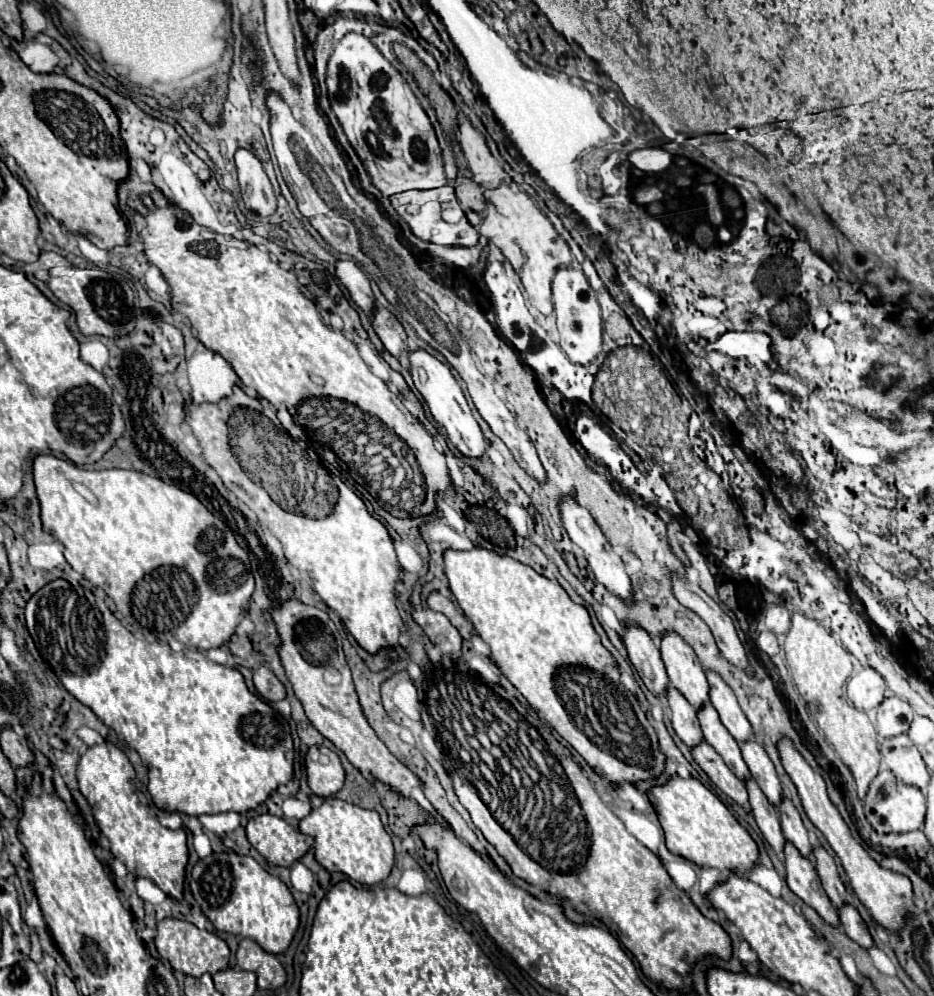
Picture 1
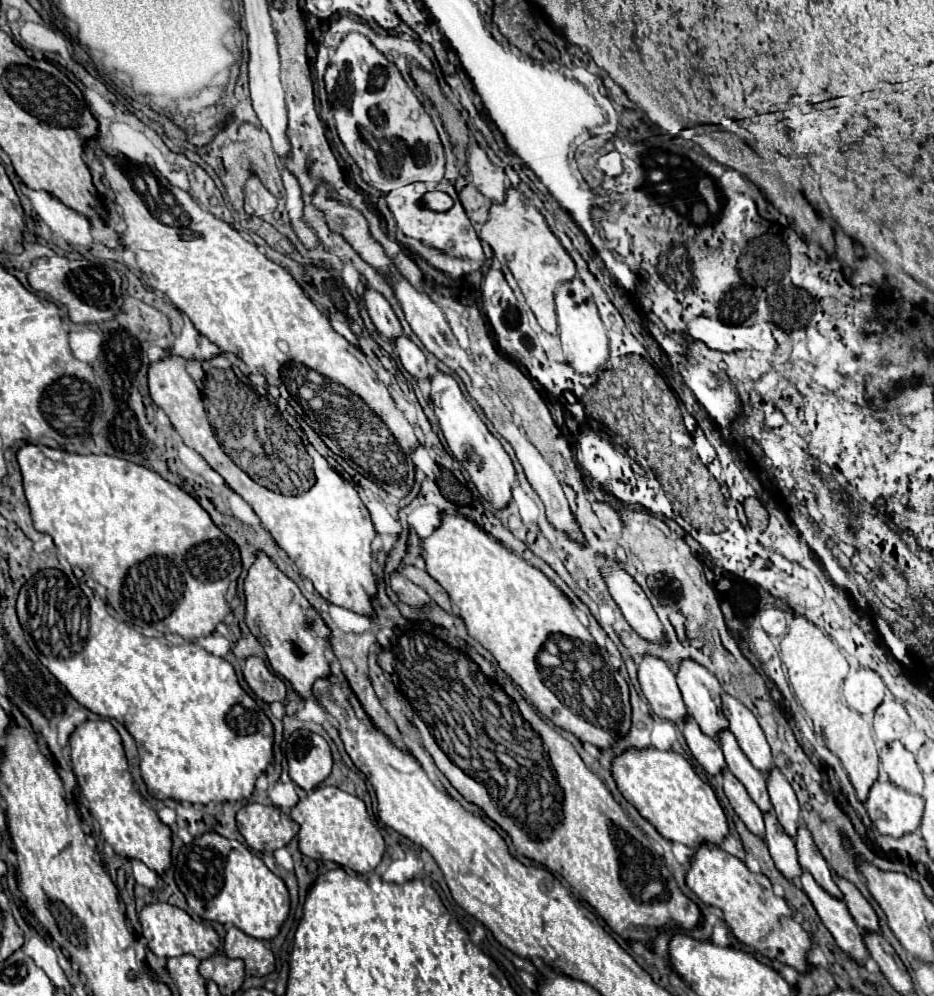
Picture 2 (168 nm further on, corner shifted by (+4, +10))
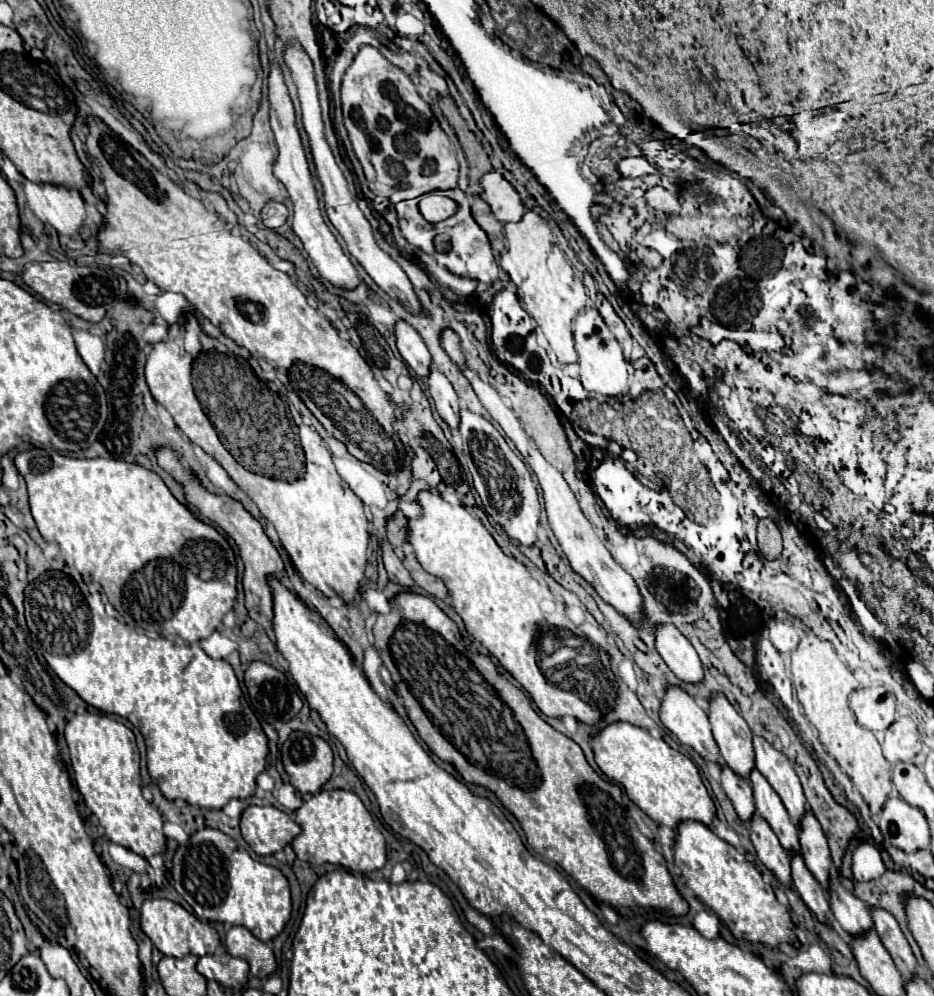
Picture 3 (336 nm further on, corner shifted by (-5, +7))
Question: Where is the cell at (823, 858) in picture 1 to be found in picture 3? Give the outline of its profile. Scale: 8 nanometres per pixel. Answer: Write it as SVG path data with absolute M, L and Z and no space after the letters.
M869 907L869 911L873 917L873 927L875 927L877 935L881 937L881 943L889 951L899 973L905 979L909 979L915 971L915 957L913 957L913 951L911 951L907 939L903 937L903 933L899 929L899 923L895 921L895 917L891 913L887 913L881 907Z

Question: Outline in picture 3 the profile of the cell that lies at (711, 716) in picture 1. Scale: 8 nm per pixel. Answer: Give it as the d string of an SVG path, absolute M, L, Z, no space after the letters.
M751 769L749 781L751 781L757 813L767 819L767 823L779 837L785 851L797 851L799 849L797 827L791 823L791 817L787 815L783 801L779 799L779 795L775 795L775 789L767 783L767 779L757 769Z

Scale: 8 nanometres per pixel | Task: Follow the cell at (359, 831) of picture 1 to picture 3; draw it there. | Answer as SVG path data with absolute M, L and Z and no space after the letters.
M319 791L311 799L307 799L297 811L295 821L301 825L301 835L293 839L293 849L297 859L323 865L343 865L349 871L371 873L381 869L387 863L385 837L375 829L373 817L363 805L363 801L351 791Z

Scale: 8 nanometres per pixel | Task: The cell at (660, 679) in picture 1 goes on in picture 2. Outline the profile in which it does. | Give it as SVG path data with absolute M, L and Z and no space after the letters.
M646 656L638 664L640 688L652 708L652 712L674 724L684 724L688 712L676 684L676 674L660 658Z

